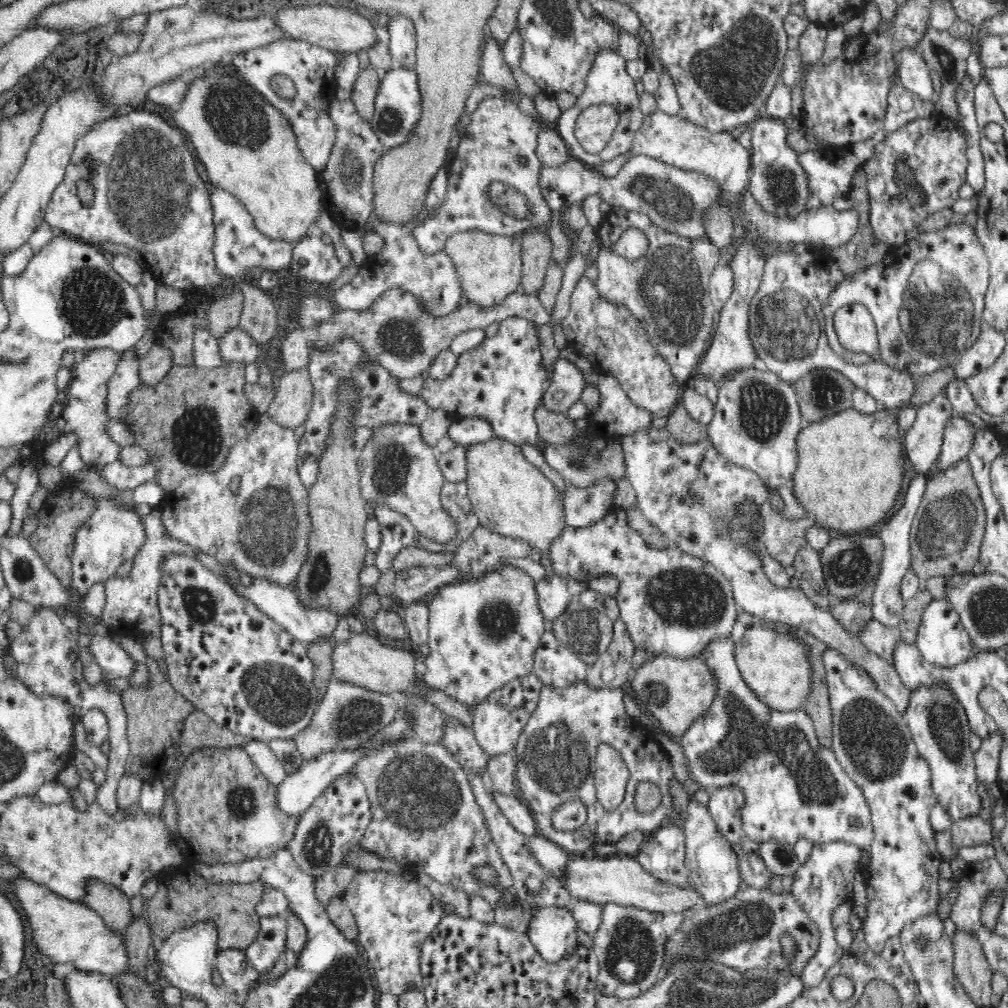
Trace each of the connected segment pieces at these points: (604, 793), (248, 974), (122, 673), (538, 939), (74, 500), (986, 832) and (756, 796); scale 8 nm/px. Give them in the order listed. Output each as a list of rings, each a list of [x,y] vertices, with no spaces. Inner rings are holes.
[[[608,744],[597,746],[595,755],[595,790],[599,803],[606,809],[616,809],[624,800],[631,776],[623,757]]]
[[[224,949],[215,954],[216,978],[235,992],[258,990],[262,978],[242,949]]]
[[[94,634],[90,640],[90,653],[94,653],[102,670],[103,678],[128,678],[134,672],[134,661],[130,654],[109,636]]]
[[[542,907],[533,911],[525,936],[529,936],[535,949],[548,961],[567,959],[580,945],[576,935],[577,922],[573,911],[567,907]]]
[[[72,478],[64,479],[59,489],[50,492],[43,508],[40,510],[36,530],[29,536],[29,543],[48,565],[54,576],[64,585],[70,587],[73,572],[72,556],[75,546],[75,532],[94,514],[96,499],[90,493],[80,489]]]
[[[979,816],[953,821],[949,831],[952,845],[958,849],[991,844],[993,839],[990,821]]]
[[[716,638],[700,654],[718,679],[718,698],[710,710],[700,716],[687,732],[677,739],[688,759],[692,780],[707,791],[716,788],[737,788],[744,795],[741,808],[741,828],[753,842],[772,840],[788,842],[795,847],[798,838],[806,838],[813,844],[844,842],[858,847],[869,848],[873,842],[873,824],[870,807],[857,785],[847,776],[837,761],[834,752],[822,748],[811,717],[802,710],[781,712],[769,708],[748,688],[740,674],[732,649],[734,638]]]

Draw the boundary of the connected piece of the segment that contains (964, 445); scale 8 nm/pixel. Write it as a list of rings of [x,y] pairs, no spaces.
[[[952,417],[945,426],[943,446],[935,466],[936,474],[950,468],[956,462],[966,459],[974,442],[977,428],[962,417]]]

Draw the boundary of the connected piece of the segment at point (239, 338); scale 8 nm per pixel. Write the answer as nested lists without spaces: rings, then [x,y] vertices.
[[[239,326],[225,332],[217,340],[219,355],[223,362],[250,364],[258,359],[259,352],[254,338]]]

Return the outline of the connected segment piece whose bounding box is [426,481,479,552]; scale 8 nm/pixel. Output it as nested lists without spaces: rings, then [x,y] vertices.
[[[447,483],[442,489],[440,501],[453,520],[456,520],[456,537],[450,540],[448,548],[426,548],[432,552],[455,552],[457,546],[478,528],[479,521],[474,515],[471,501],[467,496],[467,483]]]

